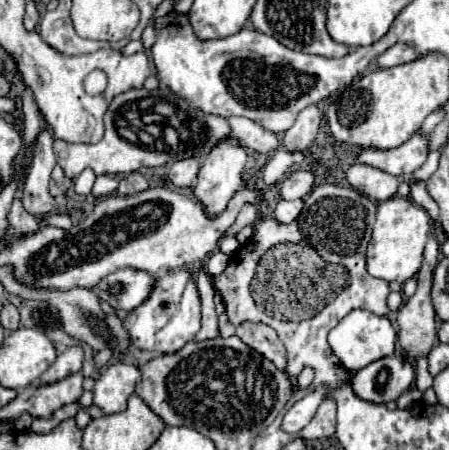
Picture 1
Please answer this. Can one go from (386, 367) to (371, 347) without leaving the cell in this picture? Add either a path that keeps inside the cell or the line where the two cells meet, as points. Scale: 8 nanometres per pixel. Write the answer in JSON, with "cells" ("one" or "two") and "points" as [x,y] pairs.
{"cells":"two","points":[[351,374],[362,370],[371,362],[375,362],[375,360],[394,356],[398,351]]}

